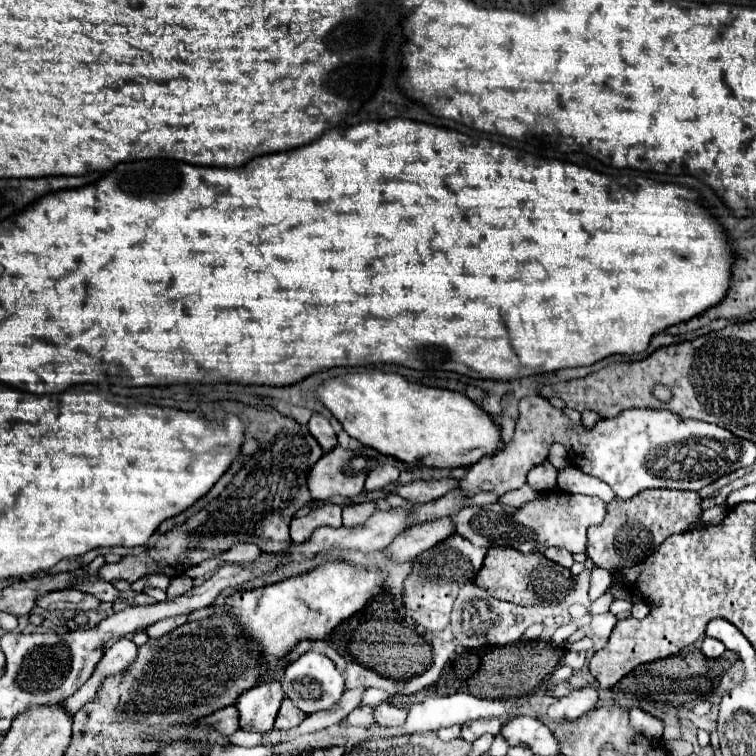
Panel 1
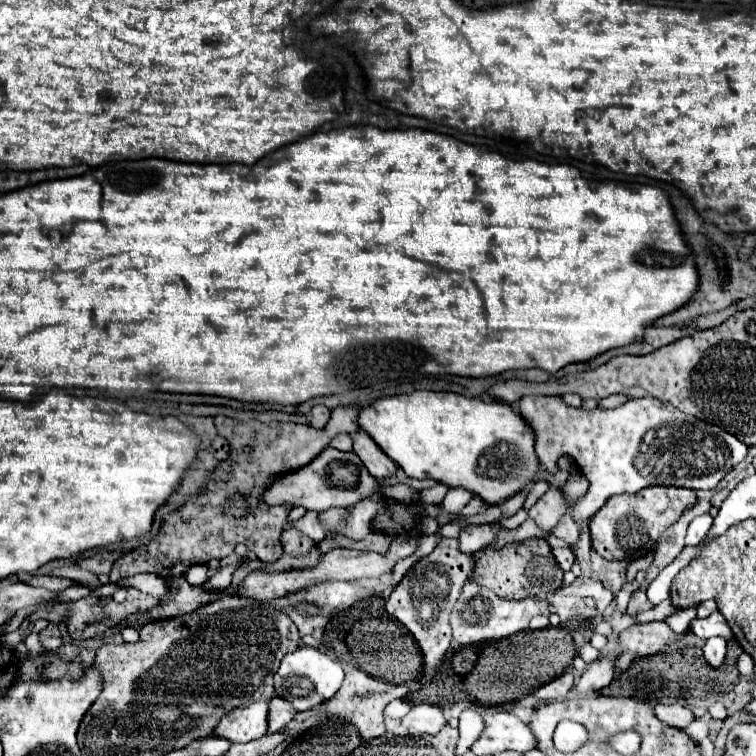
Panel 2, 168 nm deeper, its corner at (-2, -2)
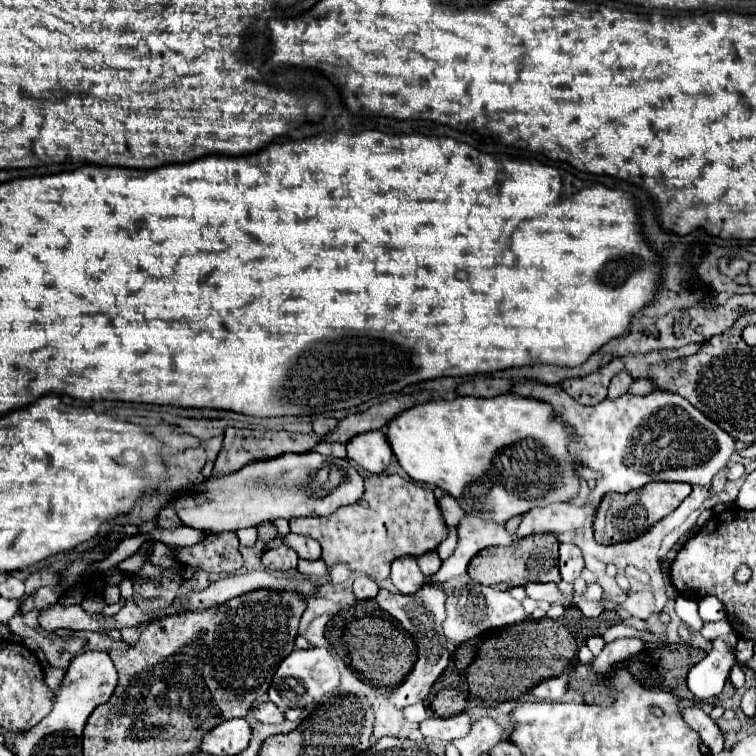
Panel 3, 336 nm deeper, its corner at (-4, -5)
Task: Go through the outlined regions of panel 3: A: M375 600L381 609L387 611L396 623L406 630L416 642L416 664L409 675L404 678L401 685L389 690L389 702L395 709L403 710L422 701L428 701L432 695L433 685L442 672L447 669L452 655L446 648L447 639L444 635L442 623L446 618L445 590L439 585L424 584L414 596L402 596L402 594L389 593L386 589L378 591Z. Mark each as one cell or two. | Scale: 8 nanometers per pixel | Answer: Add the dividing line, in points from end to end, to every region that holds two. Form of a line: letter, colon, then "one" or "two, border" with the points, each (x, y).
A: one

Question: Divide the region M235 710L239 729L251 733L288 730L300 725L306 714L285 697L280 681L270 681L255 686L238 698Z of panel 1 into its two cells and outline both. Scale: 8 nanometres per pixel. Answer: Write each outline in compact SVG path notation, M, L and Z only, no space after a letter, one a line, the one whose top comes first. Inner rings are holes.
M278 680L262 683L241 694L235 705L239 729L263 734L272 731L283 698L284 690Z
M285 697L282 699L281 706L279 706L273 729L285 731L294 728L294 726L300 725L306 716L289 698Z

